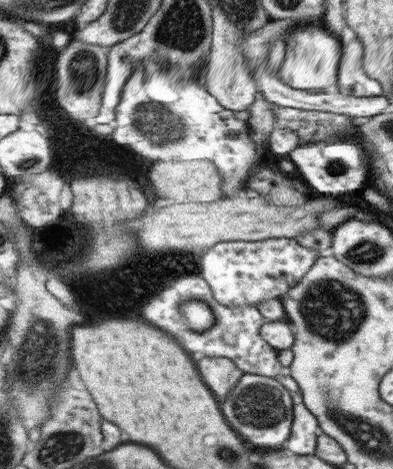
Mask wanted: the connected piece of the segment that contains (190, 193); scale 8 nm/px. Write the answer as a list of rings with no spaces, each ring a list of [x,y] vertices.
[[[197,160],[153,161],[149,165],[149,180],[157,196],[171,198],[175,202],[210,203],[216,201],[221,194],[221,178],[213,164]]]

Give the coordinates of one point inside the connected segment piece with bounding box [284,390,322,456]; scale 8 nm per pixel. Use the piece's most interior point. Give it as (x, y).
(305, 428)

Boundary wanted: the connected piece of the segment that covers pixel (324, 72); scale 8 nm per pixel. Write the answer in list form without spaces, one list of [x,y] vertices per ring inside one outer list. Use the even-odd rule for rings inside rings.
[[[323,24],[297,26],[287,31],[283,52],[283,62],[279,66],[277,74],[282,74],[285,84],[293,89],[312,92],[314,89],[324,89],[330,85],[336,85],[339,59],[337,51],[339,39],[335,38]]]

